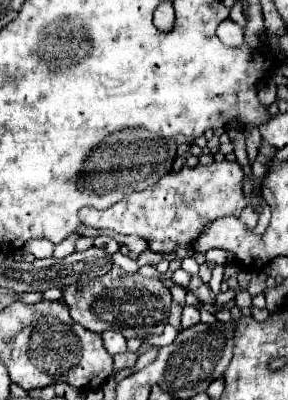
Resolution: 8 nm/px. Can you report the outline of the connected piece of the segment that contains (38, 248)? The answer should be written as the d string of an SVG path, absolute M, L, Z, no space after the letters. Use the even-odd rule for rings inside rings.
M37 239L37 241L27 241L25 249L29 249L37 259L43 257L51 257L53 255L53 243L45 241L45 239Z

